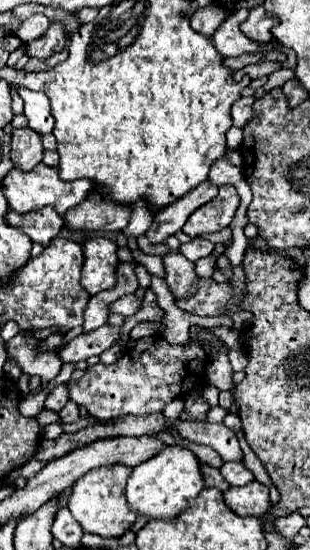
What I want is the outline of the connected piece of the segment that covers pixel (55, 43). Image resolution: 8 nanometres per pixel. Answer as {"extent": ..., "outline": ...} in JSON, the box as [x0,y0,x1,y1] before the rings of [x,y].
{"extent":[26,20,68,58],"outline":[[[54,20],[50,24],[50,28],[38,38],[38,40],[32,40],[28,44],[28,50],[26,54],[28,56],[36,56],[36,58],[48,58],[52,56],[54,52],[60,52],[66,48],[66,42],[68,42],[68,32],[64,30],[64,24],[60,20]]]}

